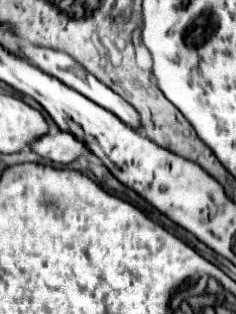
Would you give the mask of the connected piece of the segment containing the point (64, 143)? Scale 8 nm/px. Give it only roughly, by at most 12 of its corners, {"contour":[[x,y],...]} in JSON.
{"contour":[[58,131],[30,141],[44,161],[72,163],[86,147],[70,133]]}

